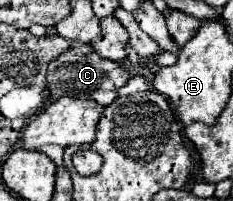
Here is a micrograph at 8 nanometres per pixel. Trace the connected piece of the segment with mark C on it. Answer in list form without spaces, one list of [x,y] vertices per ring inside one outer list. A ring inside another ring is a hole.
[[[74,42],[70,50],[62,56],[58,56],[54,62],[48,66],[48,88],[54,98],[60,96],[76,96],[76,98],[92,98],[102,106],[108,106],[110,102],[116,100],[118,90],[130,80],[130,74],[124,66],[118,62],[100,58],[92,46]]]

